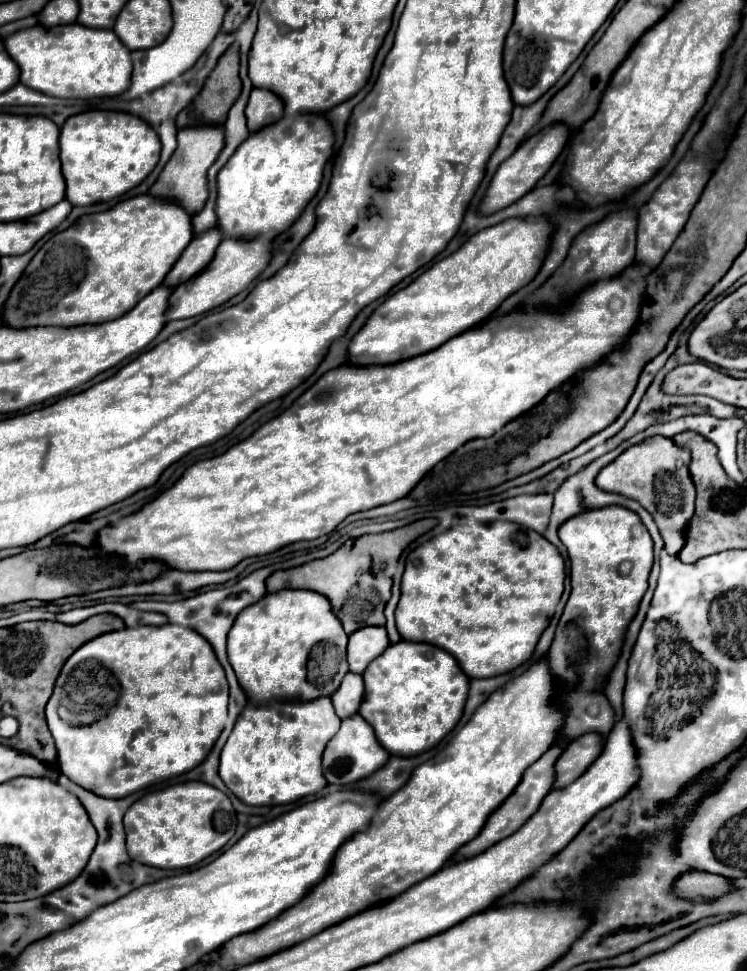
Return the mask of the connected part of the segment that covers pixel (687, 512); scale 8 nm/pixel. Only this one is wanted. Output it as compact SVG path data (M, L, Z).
M654 436L644 444L632 446L622 452L614 462L600 470L596 476L596 486L604 492L614 492L640 502L656 520L660 528L664 548L670 556L676 556L684 546L684 530L694 516L694 484L688 472L690 454L678 448L670 438Z

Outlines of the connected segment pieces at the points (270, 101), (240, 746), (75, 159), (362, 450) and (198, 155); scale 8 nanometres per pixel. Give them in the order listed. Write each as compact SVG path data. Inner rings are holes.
M254 88L246 106L246 118L248 118L248 130L258 132L260 128L274 124L284 116L284 104L282 100L268 92Z
M320 698L312 702L272 702L272 704L252 704L242 710L238 722L222 750L220 756L220 778L228 790L248 806L284 806L294 804L306 796L318 794L324 786L324 774L320 760L324 748L332 736L340 730L340 718L332 708L330 698Z
M90 110L76 116L70 116L60 134L60 160L62 174L66 180L66 200L72 206L90 206L100 200L108 202L112 198L122 196L130 188L138 186L158 164L160 156L160 140L156 132L138 116L126 112L106 112L106 110Z
M628 266L626 272L620 272L620 276L612 276L612 280L600 280L600 284L592 284L592 288L584 288L584 292L580 292L580 296L576 298L576 304L572 304L572 308L568 308L568 312L564 312L564 316L532 316L532 312L516 312L516 308L514 308L508 314L494 316L494 318L482 322L480 326L474 326L474 328L454 336L452 340L444 342L440 348L430 350L426 354L420 354L420 356L414 356L414 358L408 358L408 360L400 360L400 362L394 362L394 364L388 364L388 366L386 364L378 364L378 366L374 366L374 364L370 364L370 366L342 364L334 370L328 370L288 410L284 410L280 416L268 420L250 438L246 438L244 442L238 442L228 452L224 452L216 458L200 460L200 462L192 464L170 490L162 492L156 500L146 504L136 514L120 518L112 526L104 528L98 536L98 544L108 552L118 552L118 554L124 554L132 560L158 558L158 560L164 560L166 564L170 564L172 568L178 568L178 570L228 570L244 558L270 554L270 552L276 552L276 550L280 550L280 548L284 548L292 542L298 542L298 540L314 540L318 536L324 536L324 534L332 532L346 516L350 516L354 512L368 510L368 508L374 508L374 506L380 506L380 504L390 504L394 500L404 498L434 464L438 464L440 460L450 456L456 448L460 448L468 440L488 438L488 436L496 434L504 424L512 422L516 416L522 416L524 412L528 412L536 404L540 404L540 400L544 400L544 396L548 396L548 392L552 392L552 388L564 384L574 374L578 374L586 368L592 368L594 364L598 364L606 356L606 352L616 348L616 344L620 344L620 340L624 340L624 336L628 336L628 332L632 332L632 324L636 324L636 320L640 320L640 308L644 308L644 300L648 300L648 296L656 296L656 292L648 288L650 286L648 278L642 276L642 274L638 274L638 278L632 278L630 276L632 272L634 272L634 268Z
M204 126L204 128L182 128L178 130L178 148L164 166L160 178L150 188L150 196L176 202L182 206L190 216L198 214L204 208L204 202L208 198L206 188L206 172L224 148L224 130L222 126Z

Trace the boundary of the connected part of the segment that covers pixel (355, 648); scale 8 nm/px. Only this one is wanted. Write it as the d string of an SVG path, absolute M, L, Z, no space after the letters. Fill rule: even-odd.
M366 626L356 630L348 642L348 664L350 672L364 674L368 664L388 648L388 636L382 626Z

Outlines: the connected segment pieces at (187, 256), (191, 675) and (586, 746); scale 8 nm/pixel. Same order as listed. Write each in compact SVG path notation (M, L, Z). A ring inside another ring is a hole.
M212 228L212 230L196 236L186 246L186 250L178 258L178 262L172 266L172 270L166 274L162 286L176 288L184 280L190 280L192 276L200 274L208 266L208 262L212 260L214 252L216 252L216 246L220 244L220 240L222 240L222 234L220 234L218 228Z
M164 624L108 632L78 648L56 680L46 718L56 740L60 772L96 796L124 798L200 766L224 730L226 708L228 682L212 646L192 628ZM88 656L104 660L120 676L124 696L108 720L92 728L68 728L56 716L56 700L68 680L68 668L76 668Z
M584 734L576 742L570 744L570 748L564 750L564 754L554 764L554 784L552 790L566 788L572 784L600 754L600 736L598 734Z

